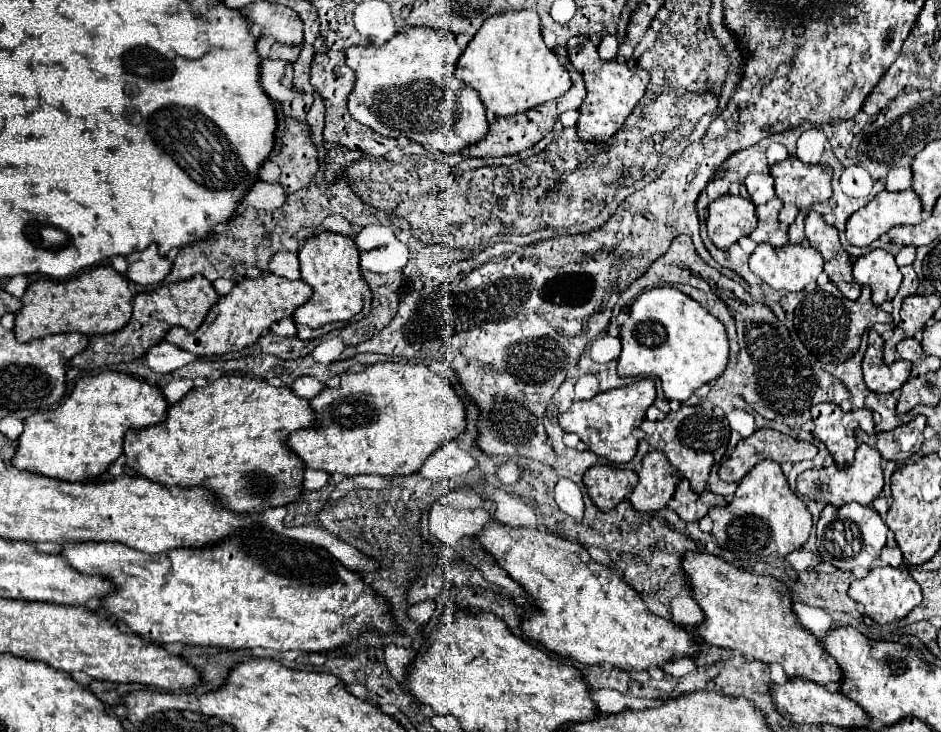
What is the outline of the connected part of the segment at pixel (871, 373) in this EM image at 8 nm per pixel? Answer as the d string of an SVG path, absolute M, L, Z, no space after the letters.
M870 329L868 351L864 353L864 361L862 361L864 381L868 389L874 393L892 393L906 383L912 363L896 361L896 365L886 365L882 361L882 347L884 347L884 339L874 329Z

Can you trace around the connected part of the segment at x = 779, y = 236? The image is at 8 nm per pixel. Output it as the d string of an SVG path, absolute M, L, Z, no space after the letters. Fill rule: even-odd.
M774 197L770 199L766 205L758 205L756 207L756 215L758 215L758 227L750 233L750 239L754 243L770 243L776 247L782 247L788 243L788 233L782 229L780 221L778 221L778 211L780 211L782 203Z

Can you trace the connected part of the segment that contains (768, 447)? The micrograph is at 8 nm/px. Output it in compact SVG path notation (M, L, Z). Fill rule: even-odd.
M758 429L756 433L752 433L750 437L742 439L736 449L732 451L732 455L720 465L718 469L718 475L722 481L740 481L756 463L764 461L764 459L772 459L776 463L796 463L796 461L804 461L804 459L812 459L814 455L818 453L816 445L812 443L806 443L806 441L798 441L790 435L784 435L780 431L774 431L774 429Z

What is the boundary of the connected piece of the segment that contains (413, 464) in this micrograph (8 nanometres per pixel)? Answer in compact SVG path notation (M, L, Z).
M376 363L364 367L360 373L346 371L342 373L340 387L326 385L322 393L310 399L310 407L316 413L318 425L290 433L286 447L296 453L310 469L342 473L348 477L360 473L382 477L416 473L438 445L458 437L466 427L466 413L460 397L438 373L432 373L426 365L420 363Z

